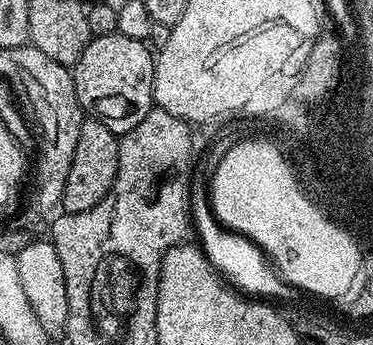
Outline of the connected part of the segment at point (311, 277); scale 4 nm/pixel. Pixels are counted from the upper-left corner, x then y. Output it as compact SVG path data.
M269 140L268 142L238 142L231 145L224 158L220 160L219 165L214 167L213 174L209 178L209 199L210 206L214 211L214 216L230 231L235 231L246 238L250 238L252 242L260 247L267 258L273 263L275 270L279 272L292 286L297 289L309 288L310 290L319 290L319 295L326 300L331 300L333 295L339 294L339 290L343 290L343 286L347 286L347 282L351 282L351 274L355 274L355 246L351 246L351 242L347 242L347 238L343 238L343 234L339 234L339 230L335 230L335 226L327 226L327 222L323 222L323 218L313 216L313 211L309 209L303 202L302 196L297 196L293 183L289 180L286 169L277 161L277 156L273 152L276 143Z

